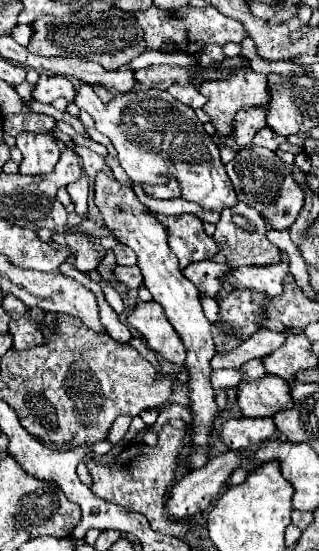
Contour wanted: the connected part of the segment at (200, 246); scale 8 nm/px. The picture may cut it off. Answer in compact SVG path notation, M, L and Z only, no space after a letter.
M195 214L183 216L159 216L155 218L167 228L169 232L169 246L171 252L179 258L181 270L199 260L207 260L217 254L217 244L211 236L205 234L203 222Z

